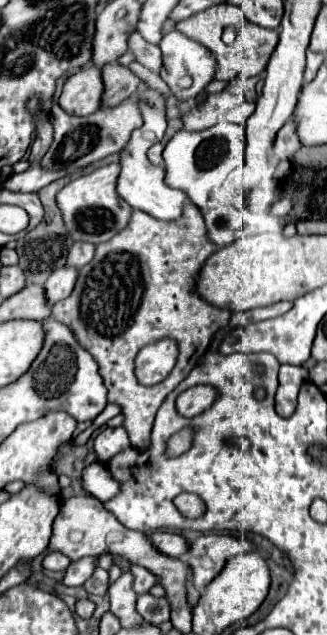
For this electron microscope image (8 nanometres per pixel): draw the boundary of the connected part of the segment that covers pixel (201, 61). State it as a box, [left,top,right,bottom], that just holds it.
[160,30,216,102]

